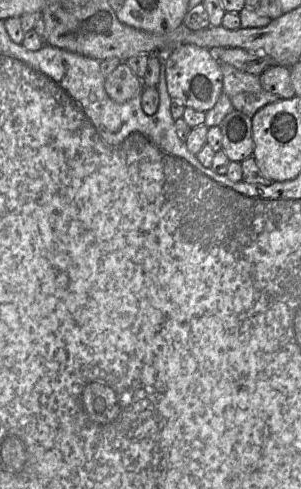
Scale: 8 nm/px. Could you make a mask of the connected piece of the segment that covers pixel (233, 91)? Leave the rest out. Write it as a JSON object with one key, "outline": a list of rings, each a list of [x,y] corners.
{"outline":[[[221,64],[223,93],[230,99],[234,110],[252,118],[262,107],[280,100],[260,84],[259,76]]]}

